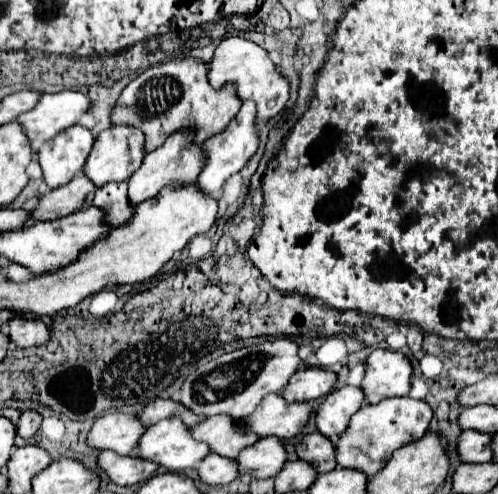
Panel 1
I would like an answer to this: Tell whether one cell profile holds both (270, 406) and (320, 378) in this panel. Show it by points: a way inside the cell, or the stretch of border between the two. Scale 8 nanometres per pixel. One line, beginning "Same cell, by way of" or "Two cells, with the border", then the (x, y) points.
Two cells, with the border (282, 392), (282, 396), (285, 397), (285, 399), (288, 402), (297, 402), (305, 400), (312, 405)

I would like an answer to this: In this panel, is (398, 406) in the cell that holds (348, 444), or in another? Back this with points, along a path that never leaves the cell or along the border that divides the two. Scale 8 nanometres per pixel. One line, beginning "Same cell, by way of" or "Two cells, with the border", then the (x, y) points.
Same cell, by way of (375, 430)

